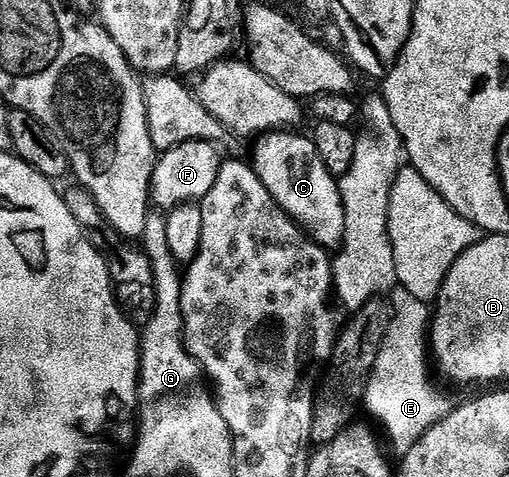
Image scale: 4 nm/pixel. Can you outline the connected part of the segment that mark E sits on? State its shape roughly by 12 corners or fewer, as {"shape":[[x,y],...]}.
{"shape":[[405,288],[363,409],[404,457],[453,401],[432,384],[430,308]]}

